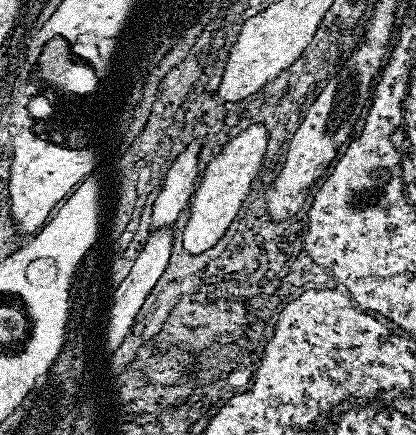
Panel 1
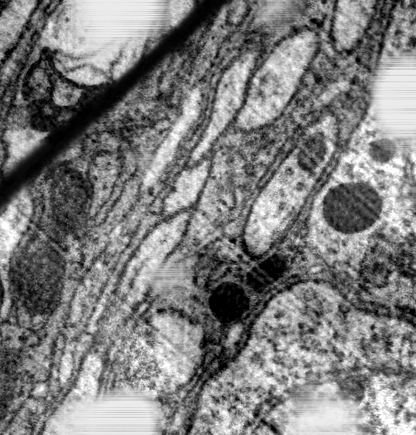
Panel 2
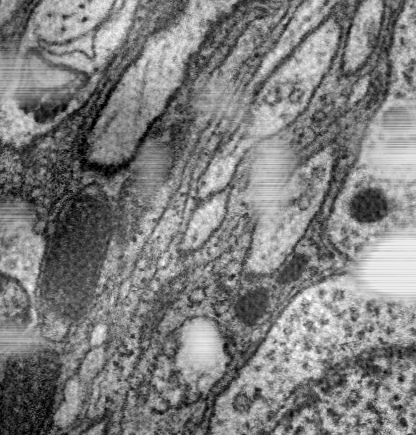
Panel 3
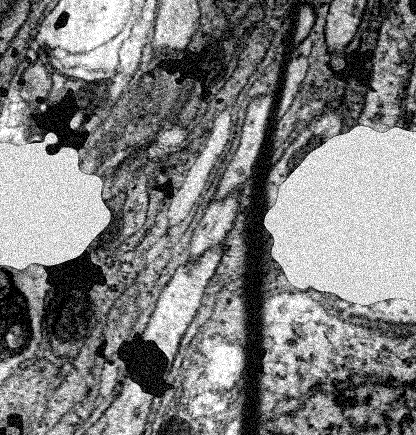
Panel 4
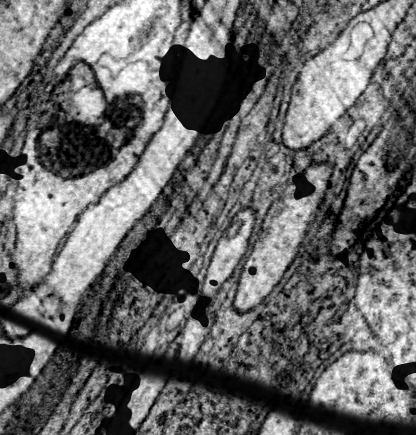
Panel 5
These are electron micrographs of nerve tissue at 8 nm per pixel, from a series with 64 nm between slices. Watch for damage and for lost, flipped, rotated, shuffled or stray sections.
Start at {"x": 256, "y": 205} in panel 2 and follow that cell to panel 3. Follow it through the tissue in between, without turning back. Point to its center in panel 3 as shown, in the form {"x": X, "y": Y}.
{"x": 285, "y": 222}

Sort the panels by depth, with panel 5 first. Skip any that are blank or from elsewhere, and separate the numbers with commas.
5, 1, 4, 2, 3

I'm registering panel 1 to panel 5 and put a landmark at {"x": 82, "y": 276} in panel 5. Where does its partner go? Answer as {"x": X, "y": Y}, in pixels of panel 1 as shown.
{"x": 76, "y": 242}

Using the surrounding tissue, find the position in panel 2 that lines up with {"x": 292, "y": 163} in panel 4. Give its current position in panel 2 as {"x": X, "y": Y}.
{"x": 304, "y": 151}

